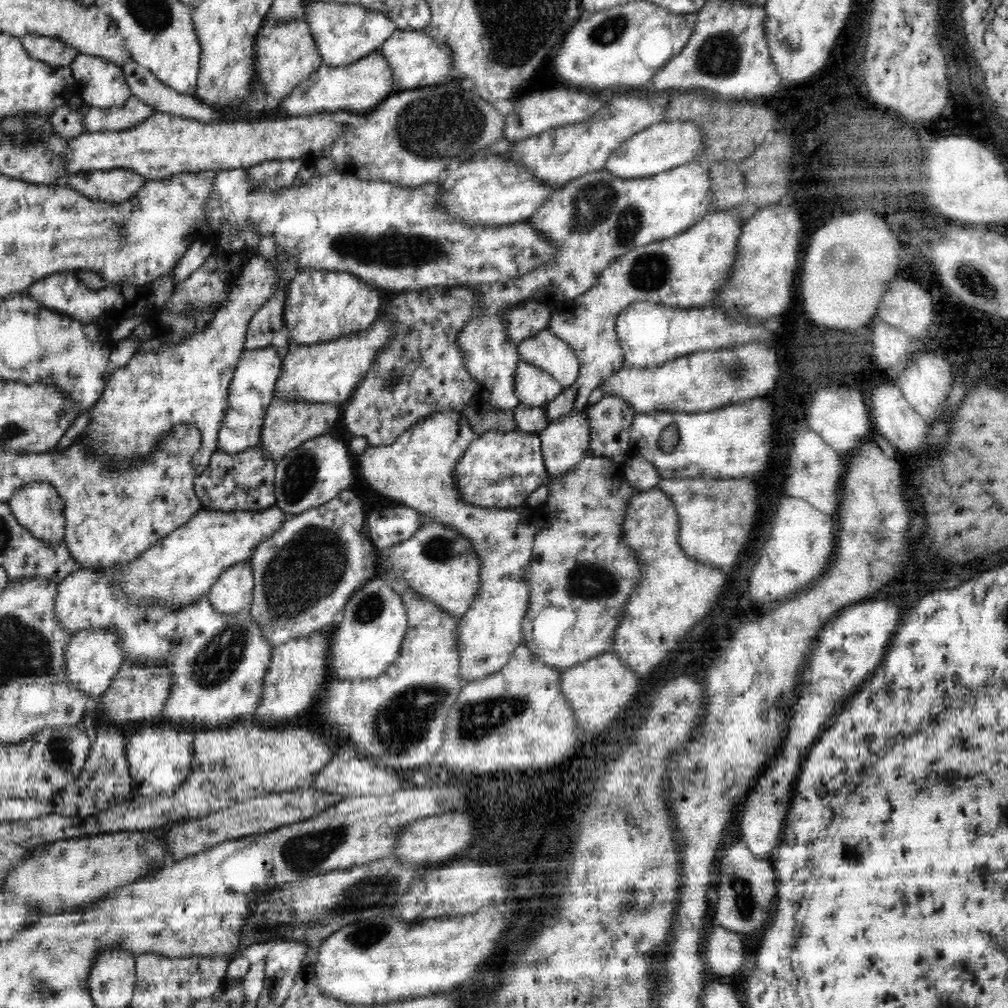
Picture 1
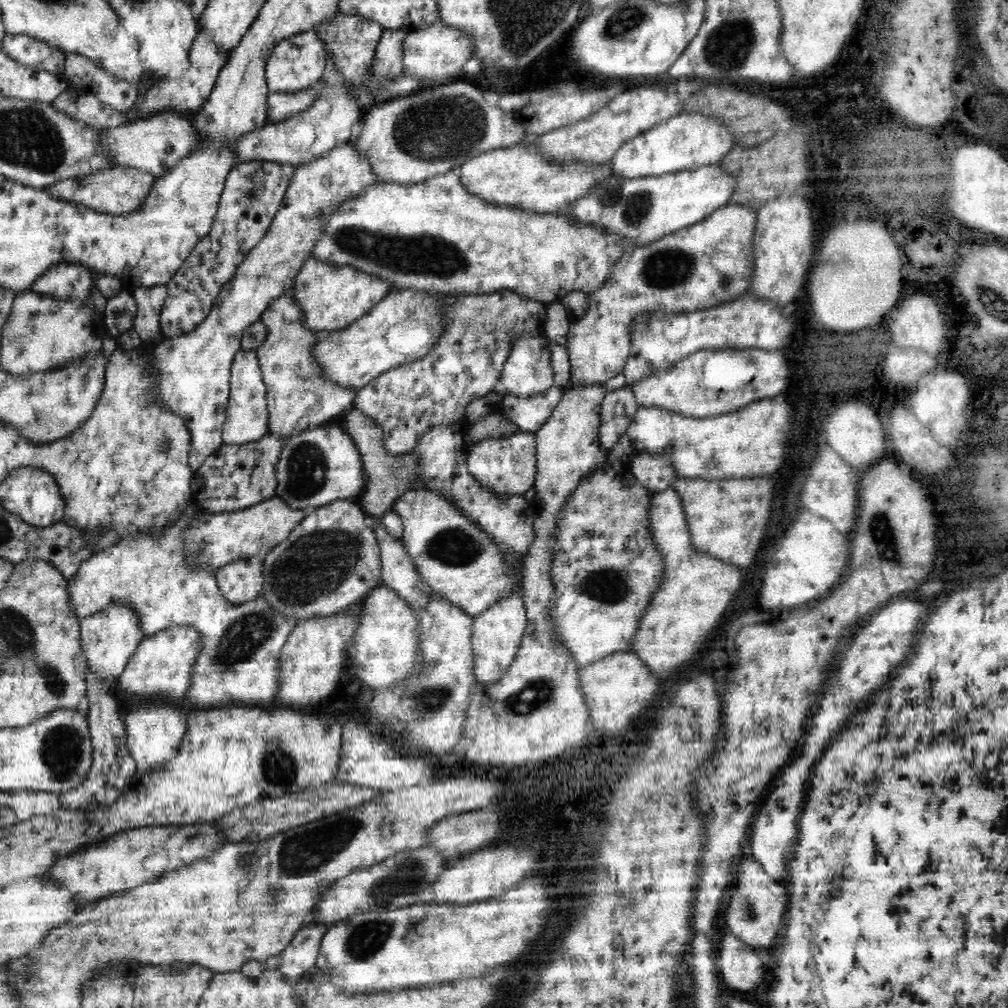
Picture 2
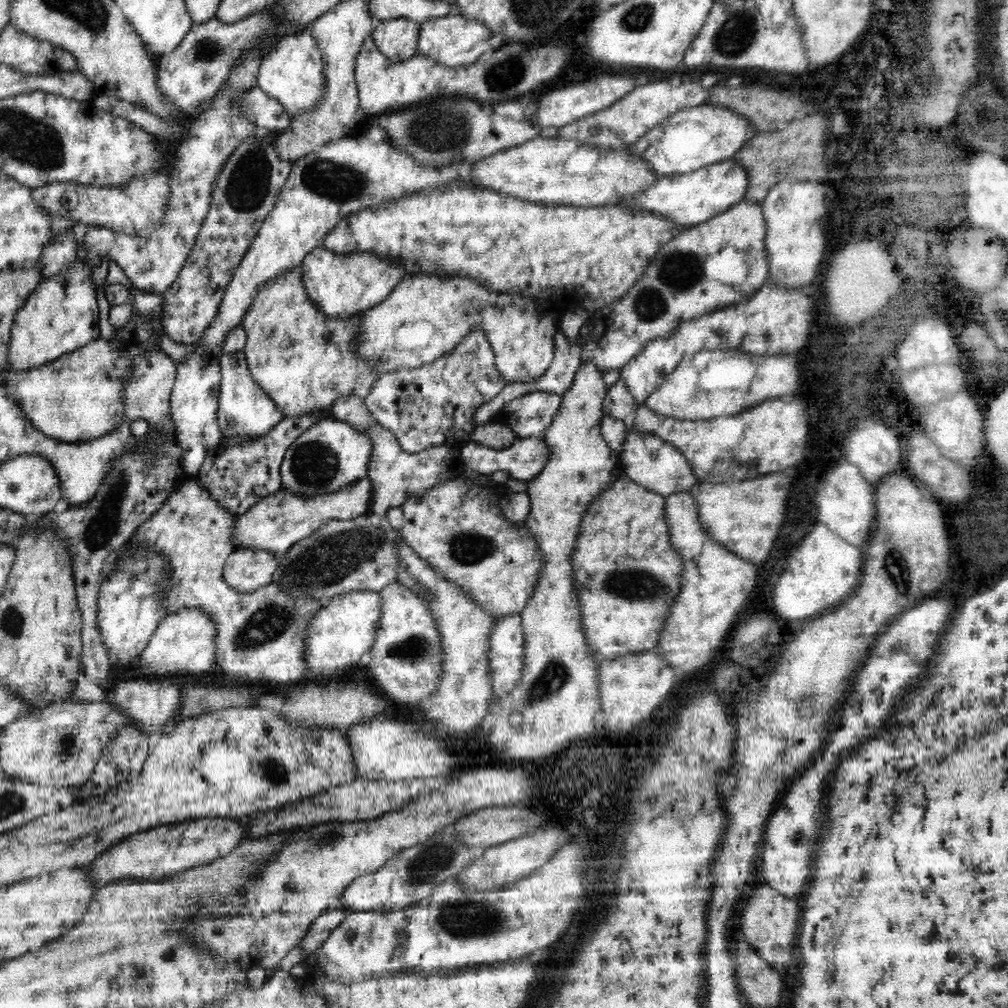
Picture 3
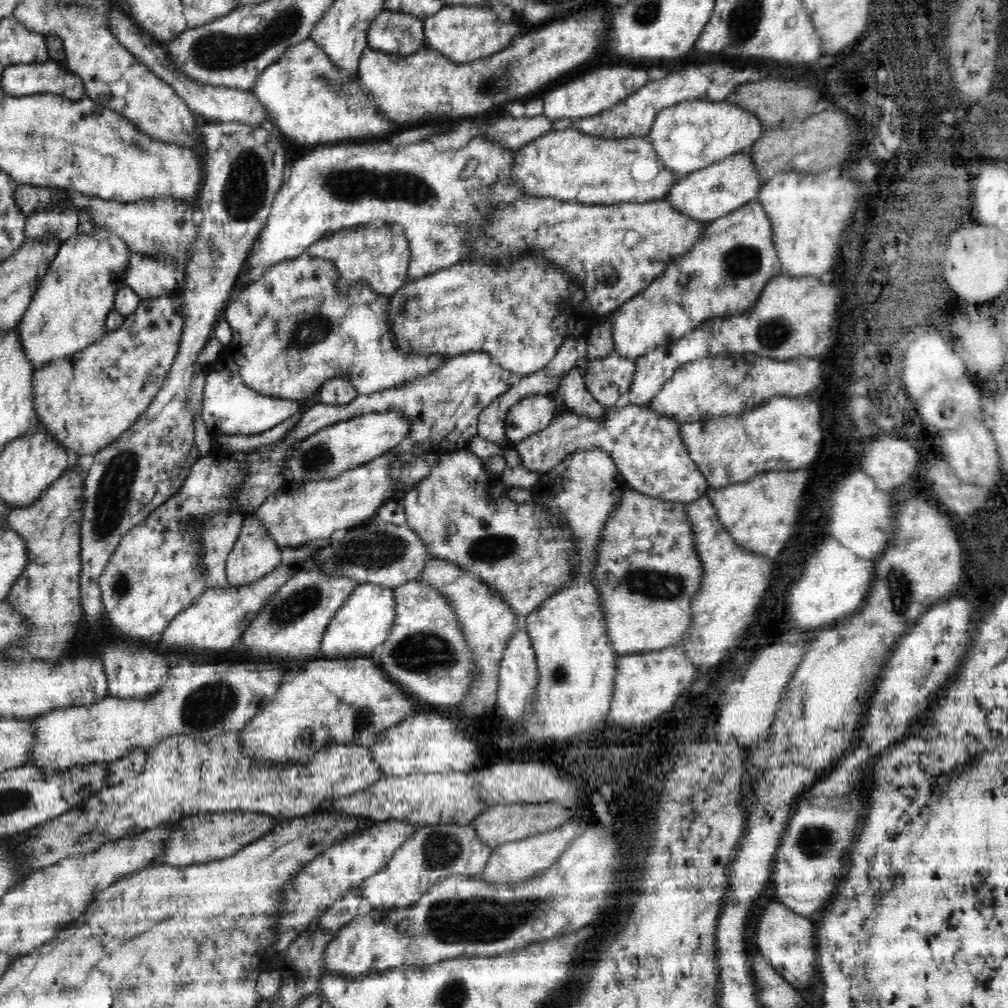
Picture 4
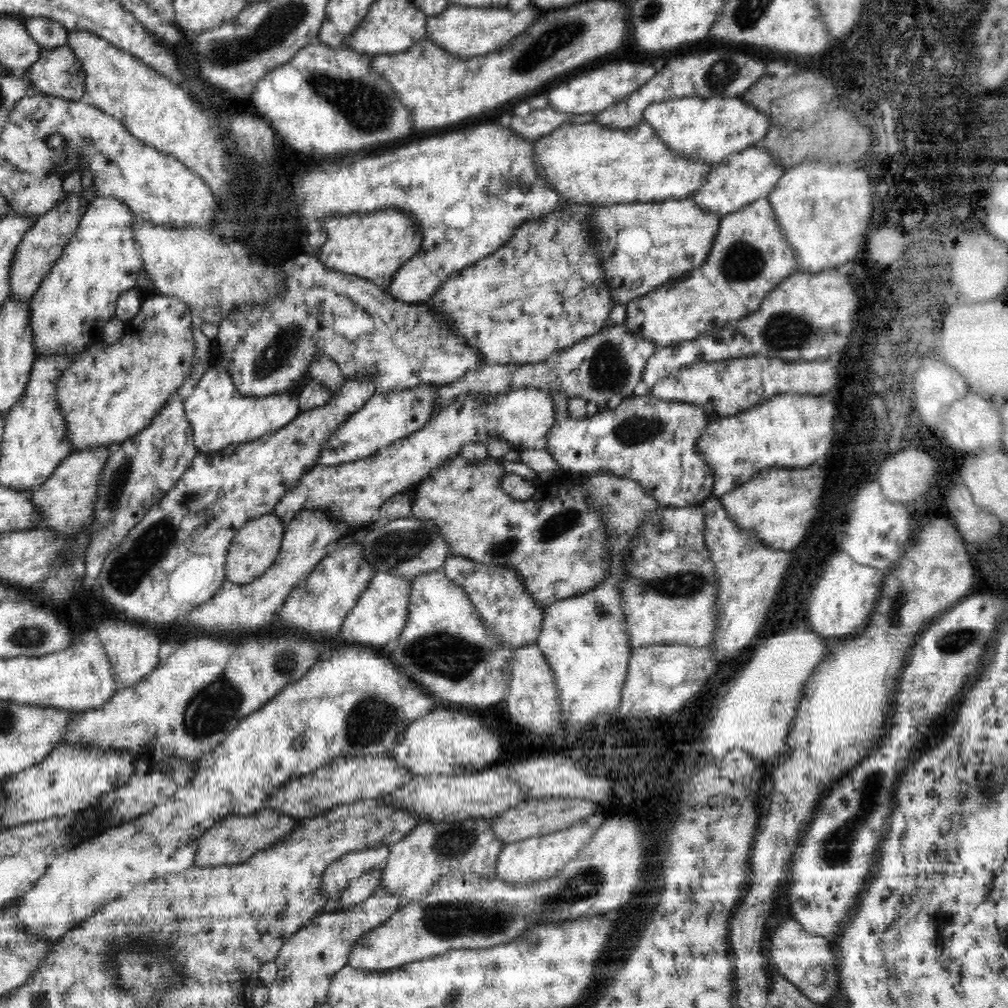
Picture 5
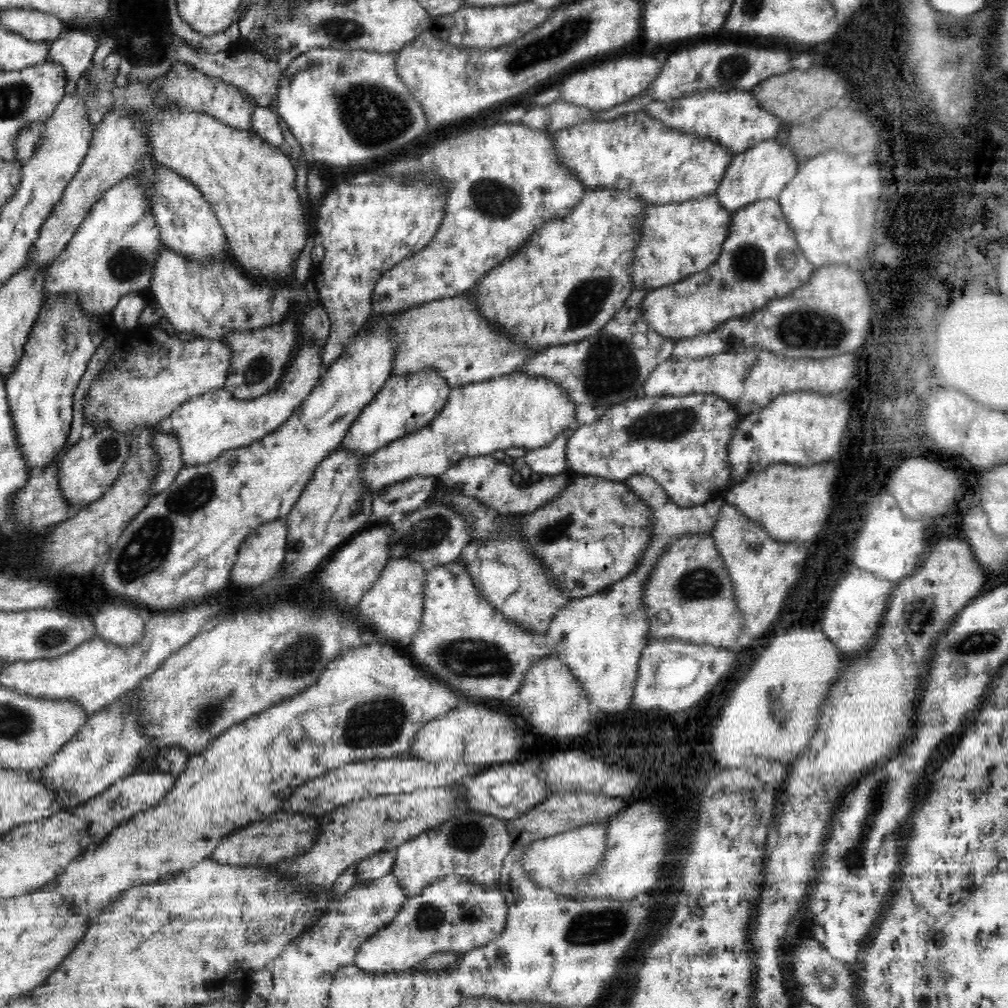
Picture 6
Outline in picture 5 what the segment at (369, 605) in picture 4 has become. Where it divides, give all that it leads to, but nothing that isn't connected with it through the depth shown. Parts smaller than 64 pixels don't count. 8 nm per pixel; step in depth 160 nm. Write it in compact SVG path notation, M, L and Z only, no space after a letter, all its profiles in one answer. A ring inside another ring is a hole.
M378 571L373 577L355 608L349 613L340 633L336 636L342 642L358 642L370 646L392 646L400 638L408 623L408 605L413 579L390 571Z

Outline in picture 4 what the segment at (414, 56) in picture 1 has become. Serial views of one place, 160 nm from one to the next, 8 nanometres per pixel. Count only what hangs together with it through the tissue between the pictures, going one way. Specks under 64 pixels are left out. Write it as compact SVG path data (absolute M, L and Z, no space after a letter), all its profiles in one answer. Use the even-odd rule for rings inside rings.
M473 5L445 6L434 16L426 17L424 25L426 45L456 63L477 61L504 50L520 30L520 18L513 16L508 22L503 22L491 6Z

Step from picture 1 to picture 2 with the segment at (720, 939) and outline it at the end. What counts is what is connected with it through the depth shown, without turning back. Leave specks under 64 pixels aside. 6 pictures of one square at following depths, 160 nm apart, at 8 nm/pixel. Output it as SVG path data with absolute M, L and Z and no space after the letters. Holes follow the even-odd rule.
M722 932L720 952L718 952L718 964L722 968L724 982L738 992L756 992L762 986L762 982L766 980L766 972L768 972L766 964L760 960L760 956L756 954L756 950L752 946L746 946L742 940L738 940L738 937L733 934L724 936L724 932Z

